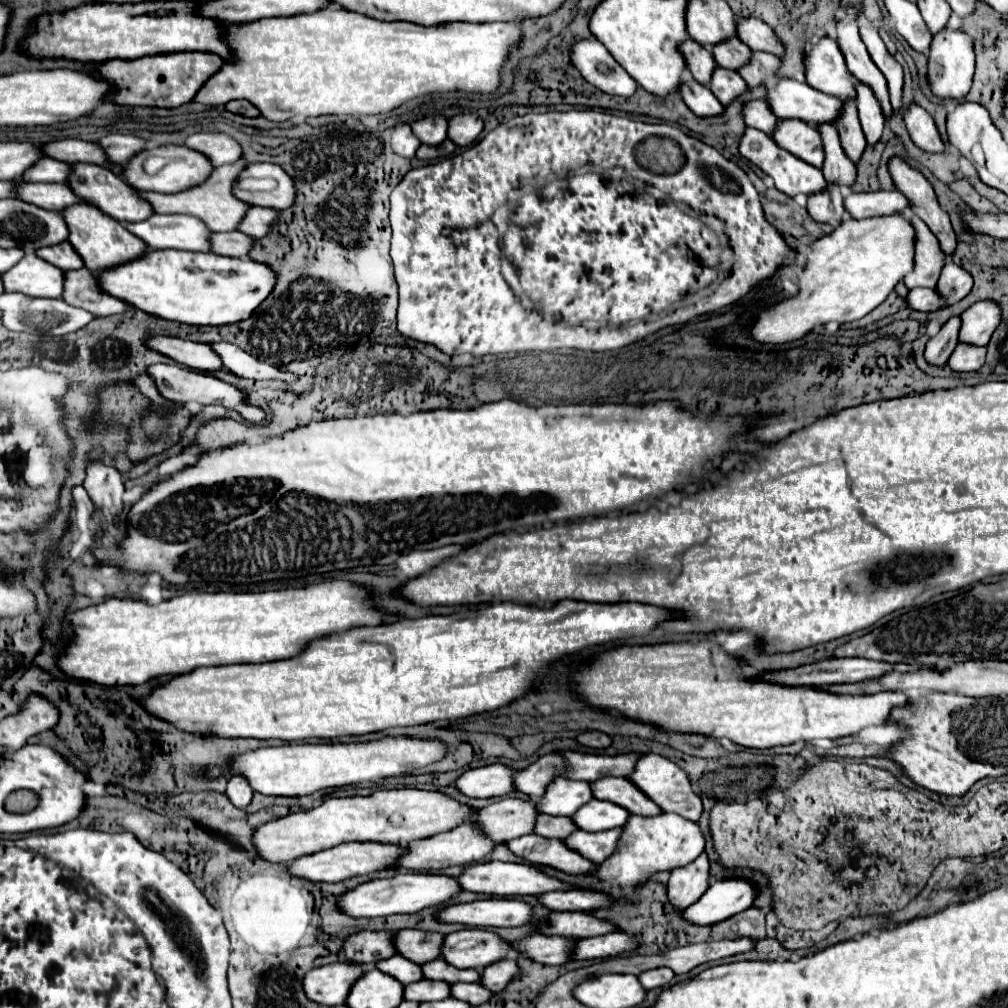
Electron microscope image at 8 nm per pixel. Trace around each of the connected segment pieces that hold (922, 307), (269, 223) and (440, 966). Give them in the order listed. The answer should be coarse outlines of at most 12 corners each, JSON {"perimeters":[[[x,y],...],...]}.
{"perimeters":[[[912,289],[906,301],[916,311],[946,307],[936,289]],[[252,207],[238,229],[262,239],[274,229],[280,211]],[[444,959],[424,963],[424,977],[458,983],[478,981],[480,971],[450,967]]]}

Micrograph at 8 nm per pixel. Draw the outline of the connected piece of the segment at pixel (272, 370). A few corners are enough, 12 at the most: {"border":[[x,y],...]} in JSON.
{"border":[[214,343],[224,367],[254,381],[292,383],[298,375],[258,361],[232,343]]}

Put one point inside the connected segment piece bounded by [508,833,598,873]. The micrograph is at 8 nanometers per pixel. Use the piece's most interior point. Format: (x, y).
(539, 850)

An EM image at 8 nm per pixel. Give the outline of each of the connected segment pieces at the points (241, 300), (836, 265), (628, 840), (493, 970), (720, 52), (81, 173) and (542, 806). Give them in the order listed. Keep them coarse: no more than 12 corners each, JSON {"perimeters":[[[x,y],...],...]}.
{"perimeters":[[[160,249],[102,271],[106,293],[188,325],[252,317],[278,273]],[[906,213],[844,219],[752,337],[850,323],[914,267]],[[630,815],[596,875],[614,887],[692,863],[700,825],[682,815]],[[502,959],[482,971],[482,985],[500,993],[518,971],[514,959]],[[740,39],[712,49],[720,67],[738,71],[752,59]],[[74,163],[68,185],[120,223],[152,207],[106,167]],[[556,779],[538,811],[574,815],[590,799],[588,781]]]}

